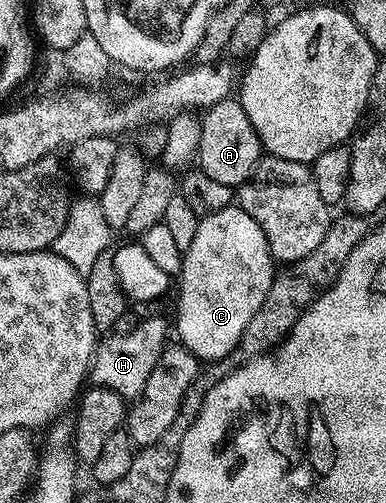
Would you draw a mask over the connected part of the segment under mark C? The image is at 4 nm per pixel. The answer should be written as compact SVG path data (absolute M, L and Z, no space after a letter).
M231 204L203 217L196 228L196 237L182 255L182 273L177 279L177 341L203 363L229 359L229 354L239 349L248 320L260 312L260 304L264 304L264 296L268 296L268 288L272 288L275 277L276 263L270 254L268 240L260 224L256 224L256 220L252 220L252 216L248 216L241 206Z

